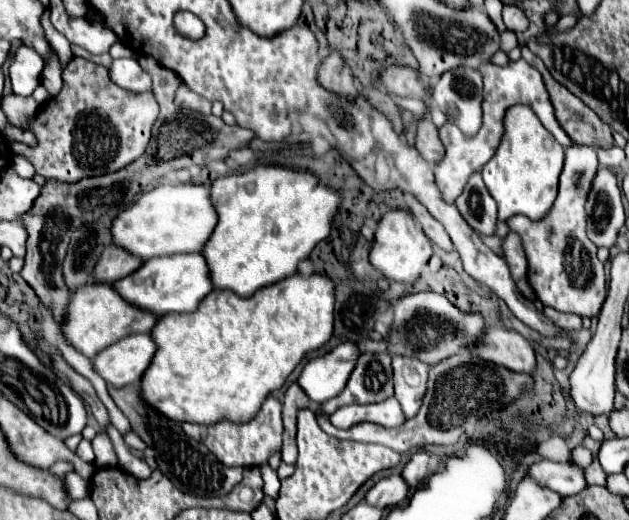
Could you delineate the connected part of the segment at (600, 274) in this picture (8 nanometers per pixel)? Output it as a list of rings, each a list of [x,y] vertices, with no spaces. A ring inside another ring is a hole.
[[[580,145],[568,147],[564,169],[560,175],[558,197],[554,205],[550,207],[550,211],[540,221],[526,219],[524,215],[512,215],[506,221],[508,229],[518,233],[522,239],[522,247],[528,259],[528,285],[534,289],[536,297],[546,307],[554,307],[556,311],[564,311],[564,313],[576,313],[580,317],[596,317],[602,307],[602,299],[606,297],[604,265],[596,259],[596,245],[586,235],[586,209],[584,207],[586,207],[586,199],[592,189],[592,181],[596,173],[598,173],[598,157],[596,157],[594,147],[580,147]]]

